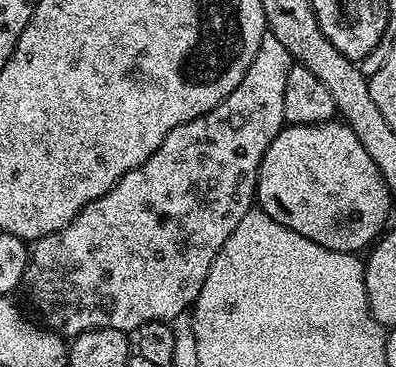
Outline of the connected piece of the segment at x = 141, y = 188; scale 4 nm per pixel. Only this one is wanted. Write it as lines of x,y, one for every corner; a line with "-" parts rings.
266,33
263,41
259,41
259,53
255,53
247,73
243,73
243,81
239,81
239,85
235,85
231,94
219,105
215,105
215,109
203,113
203,117
195,117
195,121
187,121
187,125
179,125
179,129
171,129
171,133
167,133
163,145
159,145
159,149
155,149
155,153
151,153
151,157
147,157
147,161
143,161
143,165
131,169
131,173
123,176
107,194
86,205
66,227
36,240
32,244
23,287
24,290
29,290
29,299
37,306
37,311
41,314
42,319
40,322
48,330
56,332
62,337
82,335
84,331
100,327
110,327
128,333
139,325
147,325
147,321
175,320
192,308
193,302
197,300
203,289
203,281
207,277
219,249
223,249
227,237
231,237
231,233
235,233
235,225
239,225
239,221
243,221
243,217
248,211
254,210
257,174
259,165
263,161
263,153
267,153
267,145
271,145
271,141
275,141
281,128
286,126
283,93
287,91
287,73
294,66
291,53
287,53
286,47
276,37

